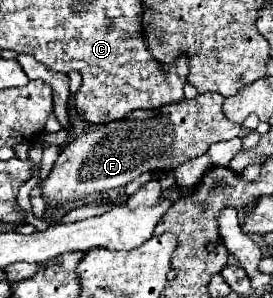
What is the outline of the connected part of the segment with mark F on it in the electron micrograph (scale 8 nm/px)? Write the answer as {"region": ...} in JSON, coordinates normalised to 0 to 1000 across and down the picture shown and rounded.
{"region":[[[751,312],[582,366],[495,366],[451,399],[399,406],[348,440],[289,453],[238,487],[158,614],[165,674],[179,688],[223,688],[304,654],[458,628],[516,581],[634,574],[670,540],[758,513],[780,480],[868,460],[883,419],[824,399],[810,379],[817,339],[795,312]]]}

